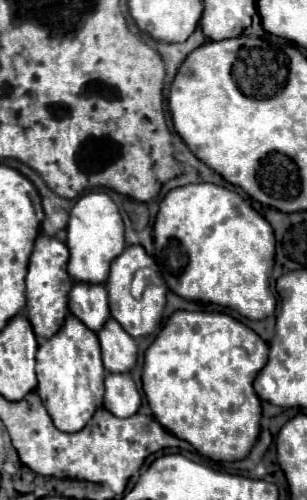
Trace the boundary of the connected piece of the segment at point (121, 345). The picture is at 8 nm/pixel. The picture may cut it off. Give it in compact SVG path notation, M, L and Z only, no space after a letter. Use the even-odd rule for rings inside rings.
M109 318L105 326L97 332L103 352L103 364L107 372L129 372L137 362L137 344L135 340L117 324L117 320Z

